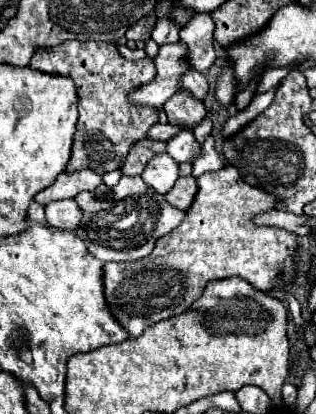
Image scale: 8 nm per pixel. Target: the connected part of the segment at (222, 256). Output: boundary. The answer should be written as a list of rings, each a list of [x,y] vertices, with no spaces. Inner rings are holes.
[[[233,165],[203,173],[197,185],[199,193],[185,221],[161,237],[151,255],[133,263],[105,263],[107,303],[131,337],[139,337],[147,327],[187,311],[209,281],[237,275],[259,291],[271,291],[281,283],[291,283],[297,275],[297,235],[253,223],[255,215],[275,209],[277,195],[251,187]]]

